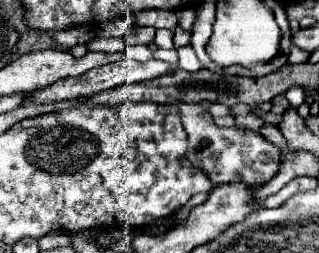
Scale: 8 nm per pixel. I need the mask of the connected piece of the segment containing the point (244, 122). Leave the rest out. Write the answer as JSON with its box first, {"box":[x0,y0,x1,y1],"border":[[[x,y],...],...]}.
{"box":[233,113,265,133],"border":[[[247,113],[247,115],[235,115],[233,119],[235,119],[235,127],[247,129],[247,131],[257,131],[257,133],[261,133],[261,129],[263,129],[263,125],[265,125],[265,121],[259,119],[259,117],[253,115],[253,113]]]}

